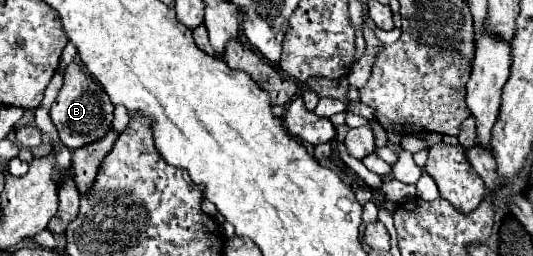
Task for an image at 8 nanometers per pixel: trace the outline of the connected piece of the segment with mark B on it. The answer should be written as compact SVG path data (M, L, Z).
M72 63L64 71L64 85L50 109L50 117L58 127L62 143L70 149L80 149L88 143L102 139L106 133L112 131L114 105L110 103L106 91L92 77L88 77L76 63Z

